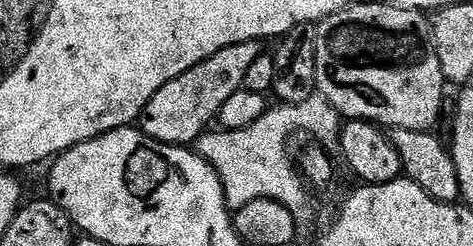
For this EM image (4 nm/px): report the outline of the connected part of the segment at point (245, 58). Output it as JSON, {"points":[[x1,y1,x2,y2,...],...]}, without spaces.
{"points":[[246,42,233,44,229,48,221,48,209,60,189,68,189,72,181,72,173,80,169,80,149,100,141,115,141,129,147,137,155,142,163,142,166,146,190,147,209,130,218,119,221,108,225,108,225,100,233,96,233,92,243,89,245,72,253,65,253,60,265,52,263,42]]}

